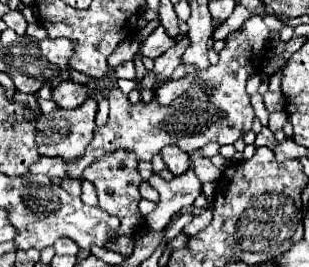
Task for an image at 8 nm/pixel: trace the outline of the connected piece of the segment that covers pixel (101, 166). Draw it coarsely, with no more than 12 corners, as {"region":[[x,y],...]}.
{"region":[[116,151],[88,167],[100,207],[134,235],[142,177],[134,153]]}

